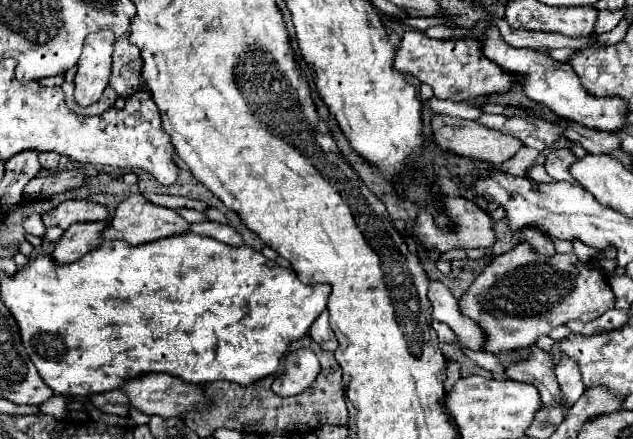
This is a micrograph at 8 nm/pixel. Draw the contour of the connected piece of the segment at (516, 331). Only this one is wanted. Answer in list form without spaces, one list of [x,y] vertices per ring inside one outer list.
[[[518,244],[514,250],[494,258],[460,298],[460,312],[468,314],[468,318],[472,318],[484,330],[484,352],[490,354],[500,354],[500,350],[520,350],[524,346],[532,346],[538,336],[546,336],[556,326],[562,326],[570,320],[590,322],[608,312],[610,308],[614,308],[614,292],[606,276],[600,270],[592,268],[592,262],[582,264],[576,258],[576,254],[542,256],[532,252],[532,248],[526,244]]]

